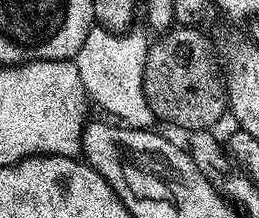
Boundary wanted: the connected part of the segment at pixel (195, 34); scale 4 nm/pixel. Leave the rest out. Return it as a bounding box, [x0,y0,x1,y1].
[143,25,227,132]

